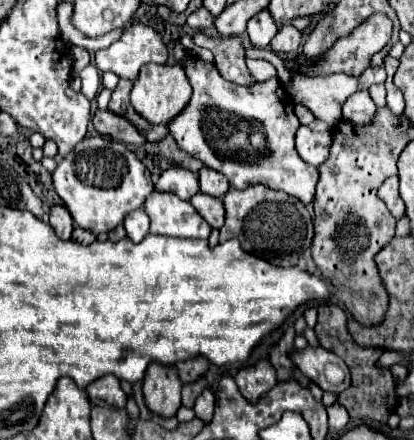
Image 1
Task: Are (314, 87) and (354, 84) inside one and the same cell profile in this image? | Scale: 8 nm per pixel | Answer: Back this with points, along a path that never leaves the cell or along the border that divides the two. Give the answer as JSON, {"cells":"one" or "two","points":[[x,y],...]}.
{"cells":"one","points":[[334,90]]}

